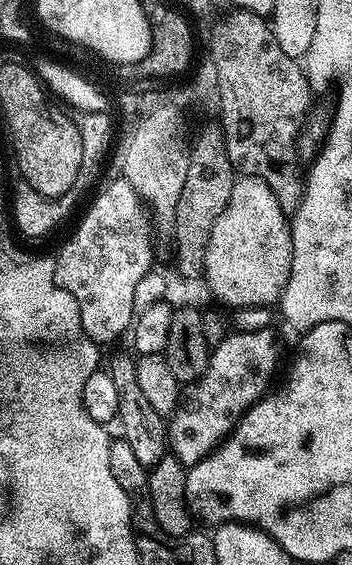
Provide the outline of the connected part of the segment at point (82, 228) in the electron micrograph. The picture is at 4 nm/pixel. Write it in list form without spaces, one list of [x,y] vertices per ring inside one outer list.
[[[116,179],[93,202],[89,205],[89,210],[85,213],[85,218],[77,225],[77,230],[66,239],[61,245],[61,250],[55,253],[53,266],[55,267],[55,280],[59,287],[63,287],[63,291],[67,291],[67,295],[75,295],[75,303],[79,303],[79,319],[83,323],[83,331],[98,346],[105,347],[108,341],[113,341],[116,337],[121,337],[130,332],[131,326],[135,320],[135,287],[139,284],[139,279],[143,279],[143,275],[147,275],[153,268],[153,233],[149,230],[150,216],[140,199],[135,195],[135,191],[131,187],[131,183],[127,183],[123,179]]]

